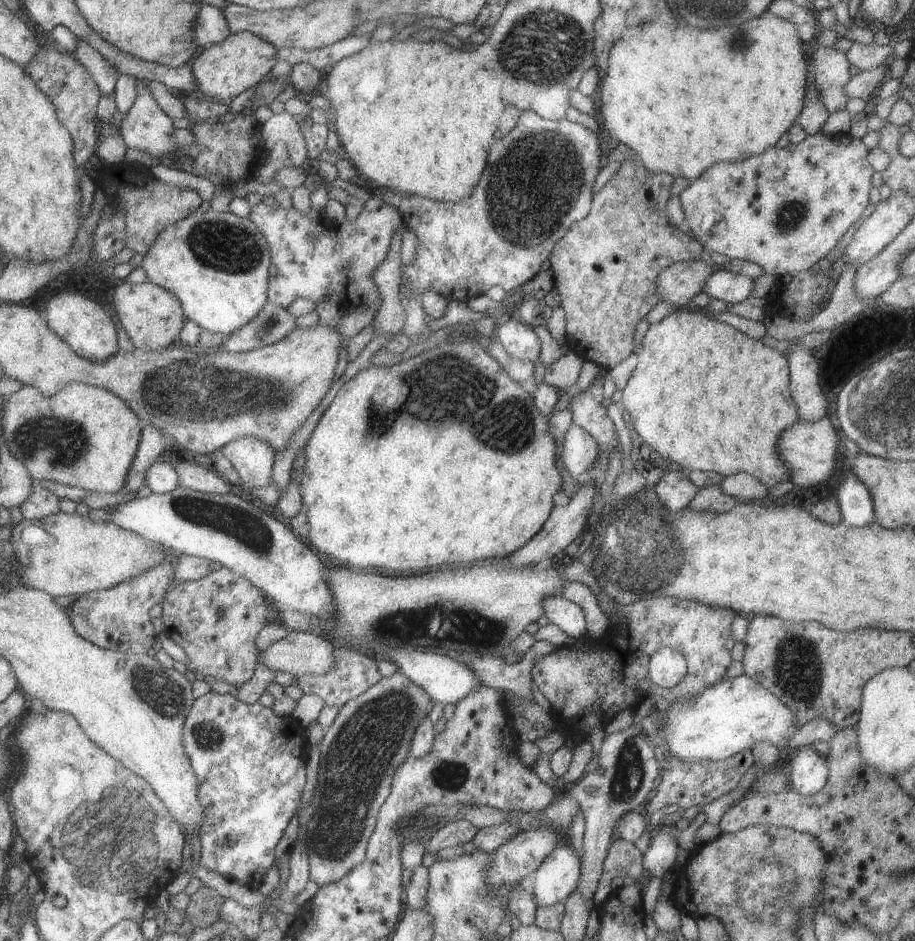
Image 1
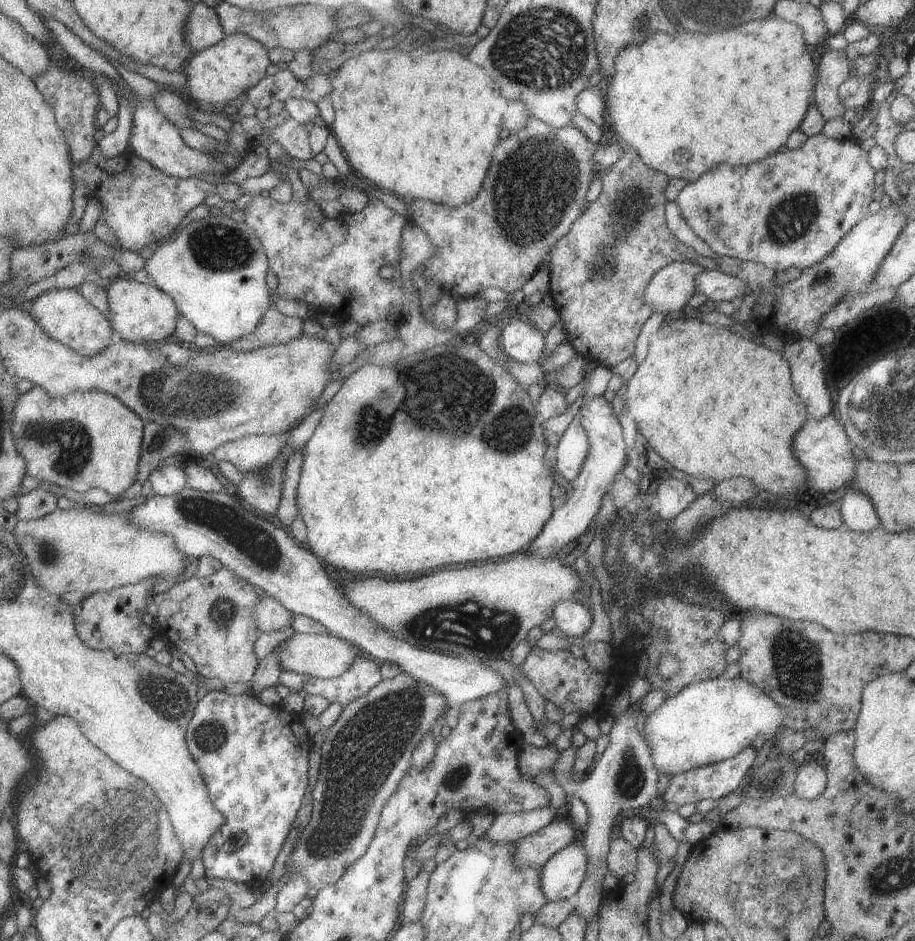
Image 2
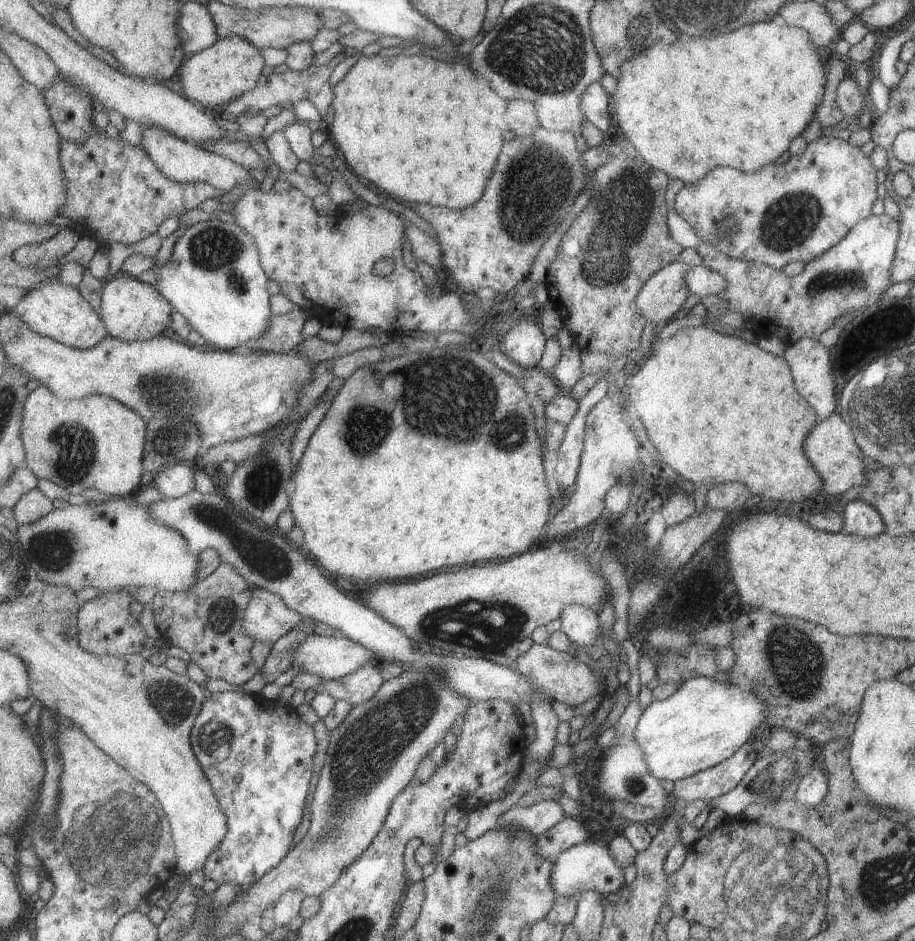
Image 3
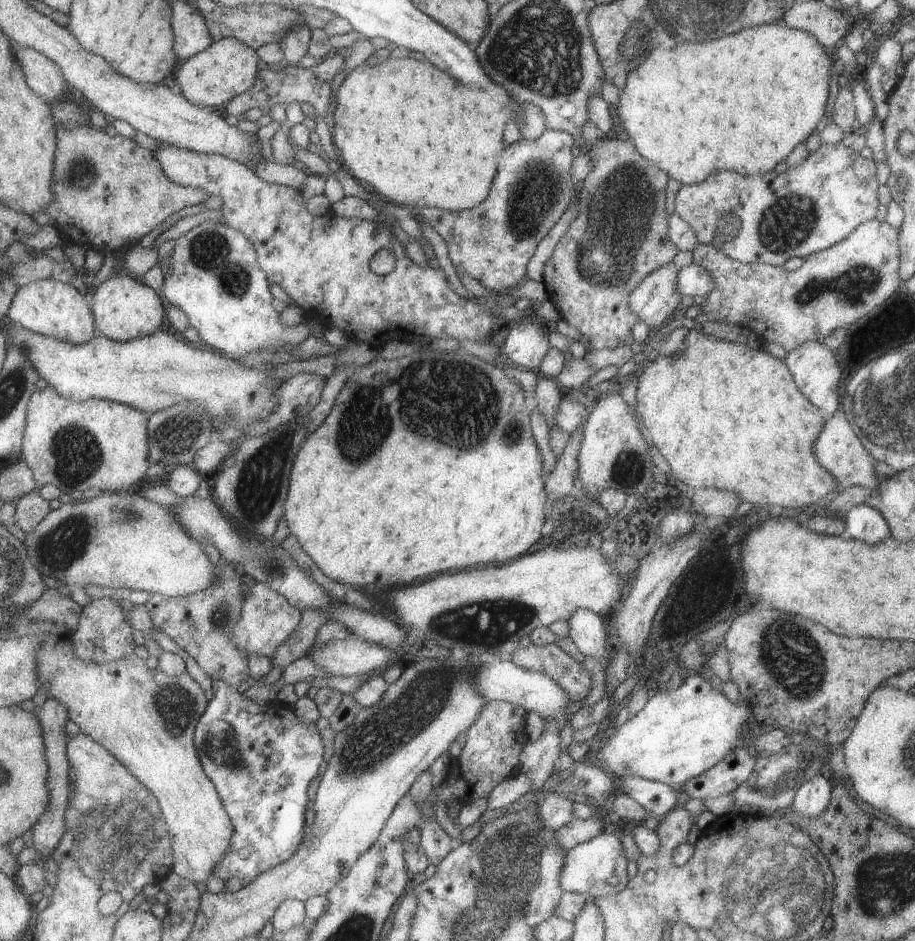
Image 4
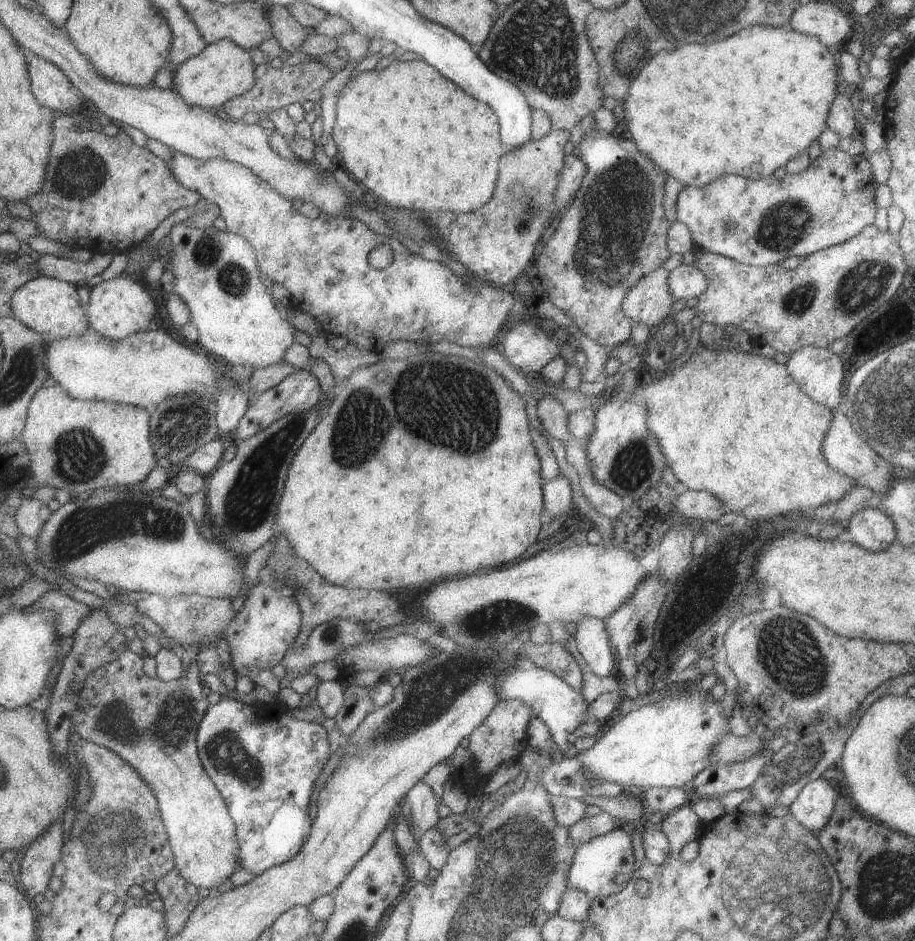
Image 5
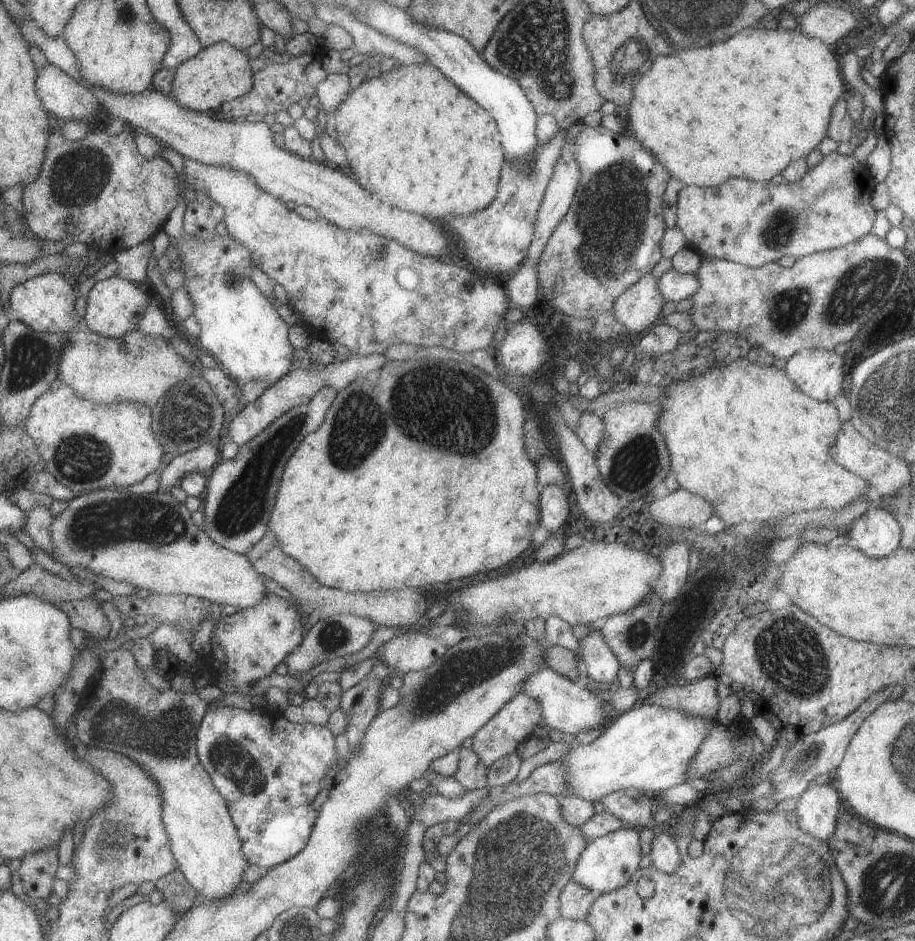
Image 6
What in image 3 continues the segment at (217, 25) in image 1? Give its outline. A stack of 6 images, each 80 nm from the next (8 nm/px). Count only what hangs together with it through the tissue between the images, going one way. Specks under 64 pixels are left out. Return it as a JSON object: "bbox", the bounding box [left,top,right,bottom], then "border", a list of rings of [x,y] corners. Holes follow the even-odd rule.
{"bbox":[177,2,218,57],"border":[[[184,2],[177,22],[185,57],[211,46],[218,39],[212,16],[207,7],[198,2]]]}

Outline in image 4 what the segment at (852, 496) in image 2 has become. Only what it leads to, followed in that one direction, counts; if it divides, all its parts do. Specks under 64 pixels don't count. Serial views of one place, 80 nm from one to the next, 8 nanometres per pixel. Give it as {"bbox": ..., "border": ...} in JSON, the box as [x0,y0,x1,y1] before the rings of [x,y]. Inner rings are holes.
{"bbox":[843,505,890,544],"border":[[[867,505],[852,506],[843,516],[845,530],[851,538],[859,538],[867,544],[877,544],[890,536],[890,527],[884,516]]]}

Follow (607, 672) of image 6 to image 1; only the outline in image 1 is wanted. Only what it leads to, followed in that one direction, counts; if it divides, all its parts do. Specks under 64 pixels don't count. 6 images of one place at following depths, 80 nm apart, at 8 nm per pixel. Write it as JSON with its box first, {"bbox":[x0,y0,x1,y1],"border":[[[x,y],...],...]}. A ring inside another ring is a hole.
{"bbox":[541,593,587,639],"border":[[[555,593],[541,599],[541,608],[548,622],[558,626],[567,636],[578,639],[587,635],[586,618],[578,604]]]}

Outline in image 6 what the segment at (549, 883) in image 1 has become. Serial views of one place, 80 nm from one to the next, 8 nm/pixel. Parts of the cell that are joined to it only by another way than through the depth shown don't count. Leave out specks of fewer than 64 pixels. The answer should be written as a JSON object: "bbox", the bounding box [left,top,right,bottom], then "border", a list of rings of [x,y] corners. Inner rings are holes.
{"bbox":[571,827,641,895],"border":[[[627,827],[617,829],[594,838],[585,845],[575,861],[571,880],[597,895],[611,892],[627,884],[631,875],[638,869],[641,857],[638,832]]]}

